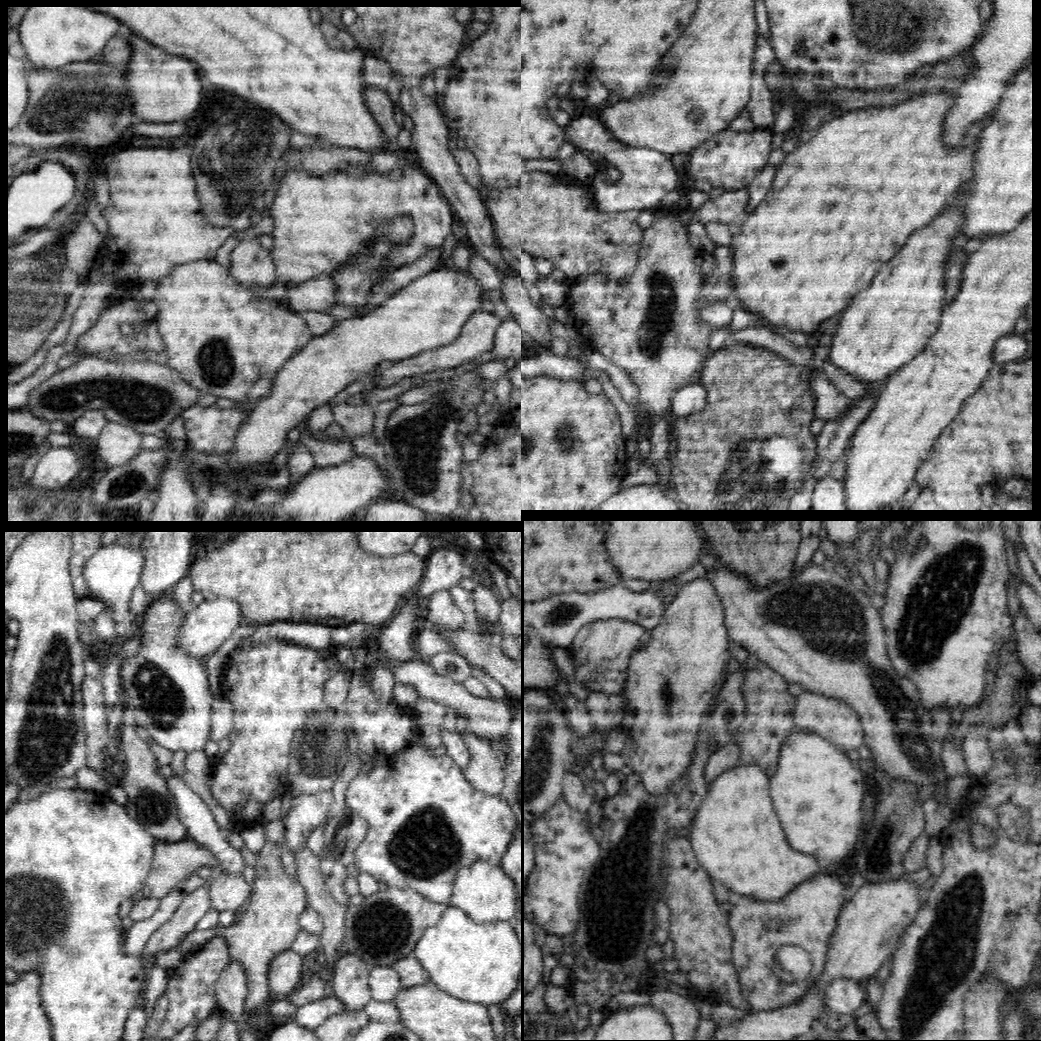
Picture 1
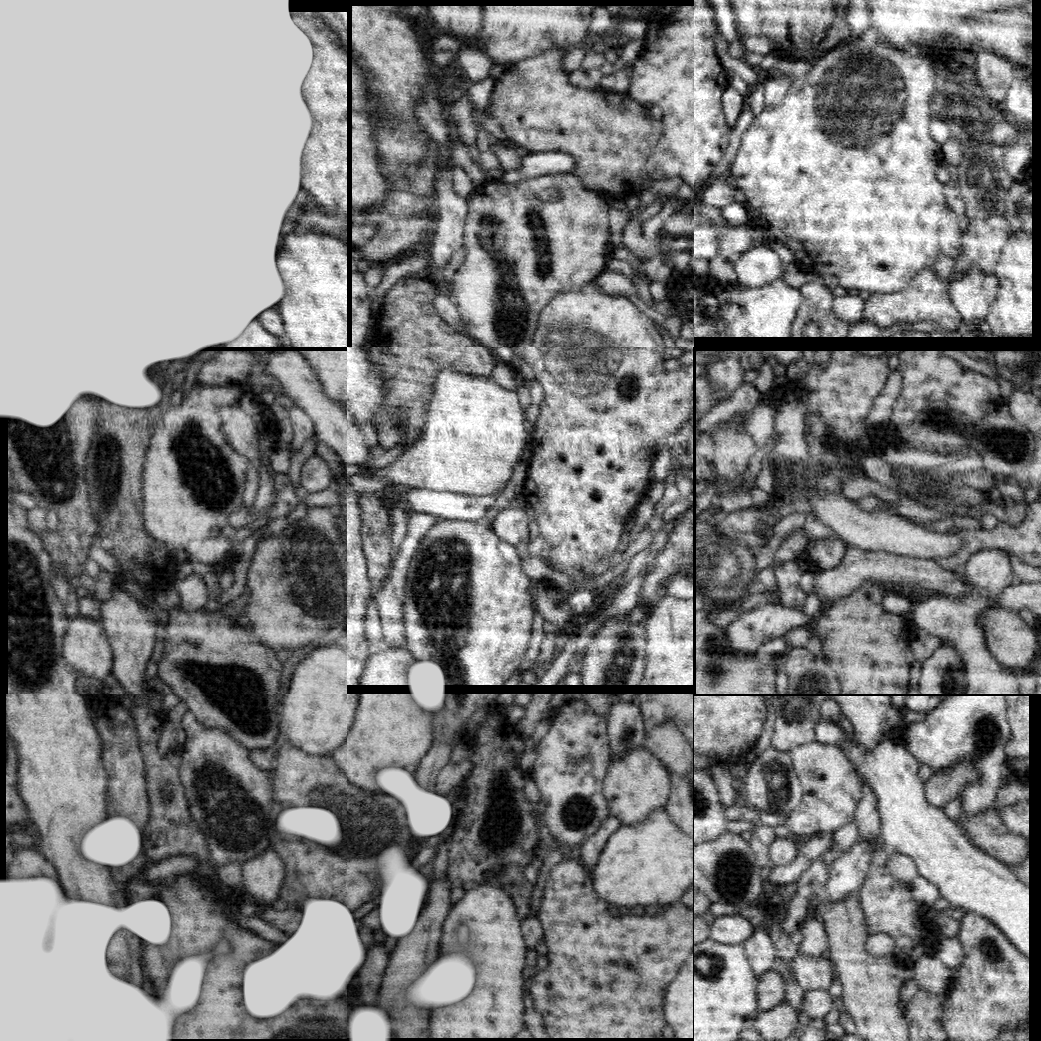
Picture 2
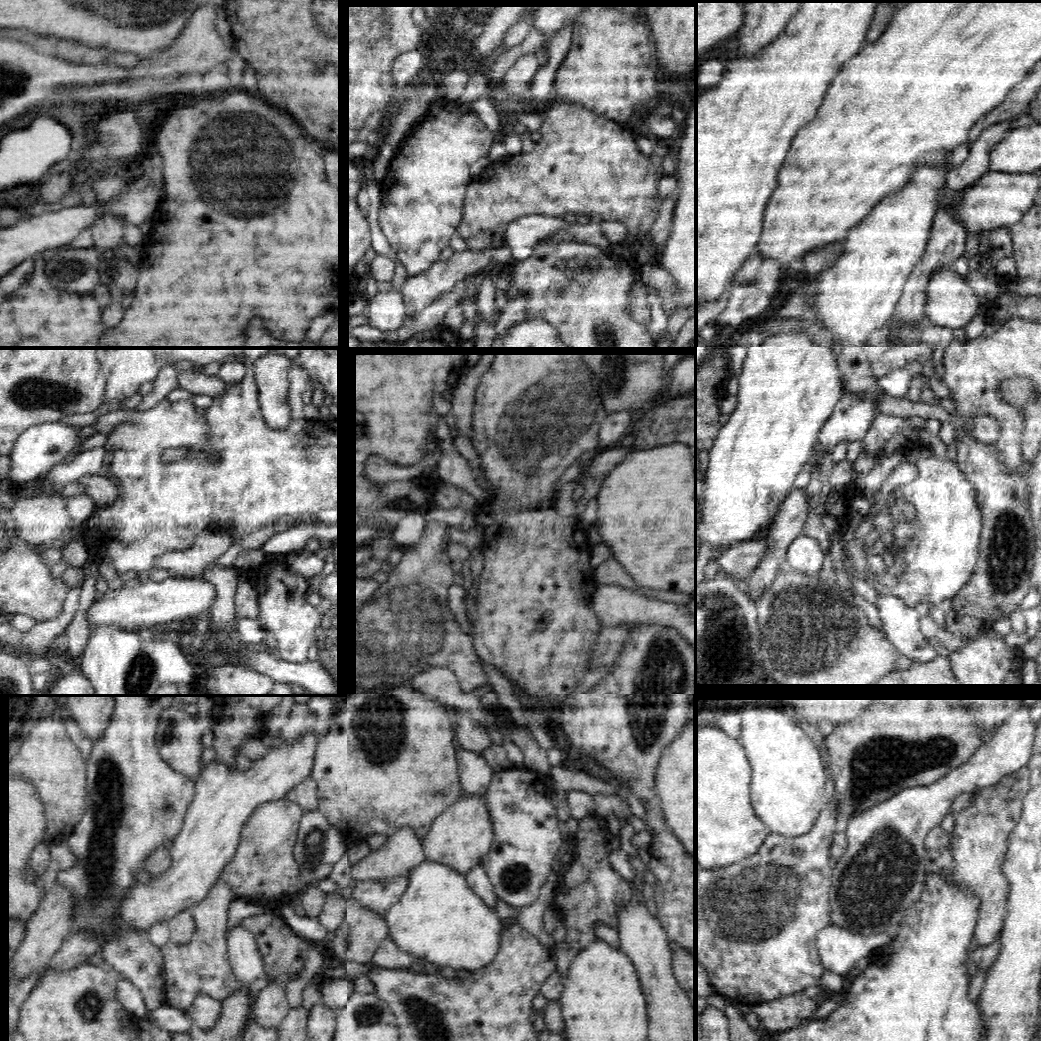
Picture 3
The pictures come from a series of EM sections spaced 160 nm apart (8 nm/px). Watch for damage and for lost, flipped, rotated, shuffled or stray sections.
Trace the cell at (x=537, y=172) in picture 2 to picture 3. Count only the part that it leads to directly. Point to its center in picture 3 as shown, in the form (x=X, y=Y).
(x=523, y=235)

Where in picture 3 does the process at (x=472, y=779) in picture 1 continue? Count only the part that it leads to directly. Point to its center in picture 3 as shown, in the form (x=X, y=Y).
(x=402, y=851)

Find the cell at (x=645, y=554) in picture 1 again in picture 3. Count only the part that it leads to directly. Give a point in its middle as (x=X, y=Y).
(x=650, y=514)

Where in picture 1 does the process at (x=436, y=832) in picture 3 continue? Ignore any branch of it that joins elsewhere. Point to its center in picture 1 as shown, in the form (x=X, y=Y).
(x=484, y=892)

